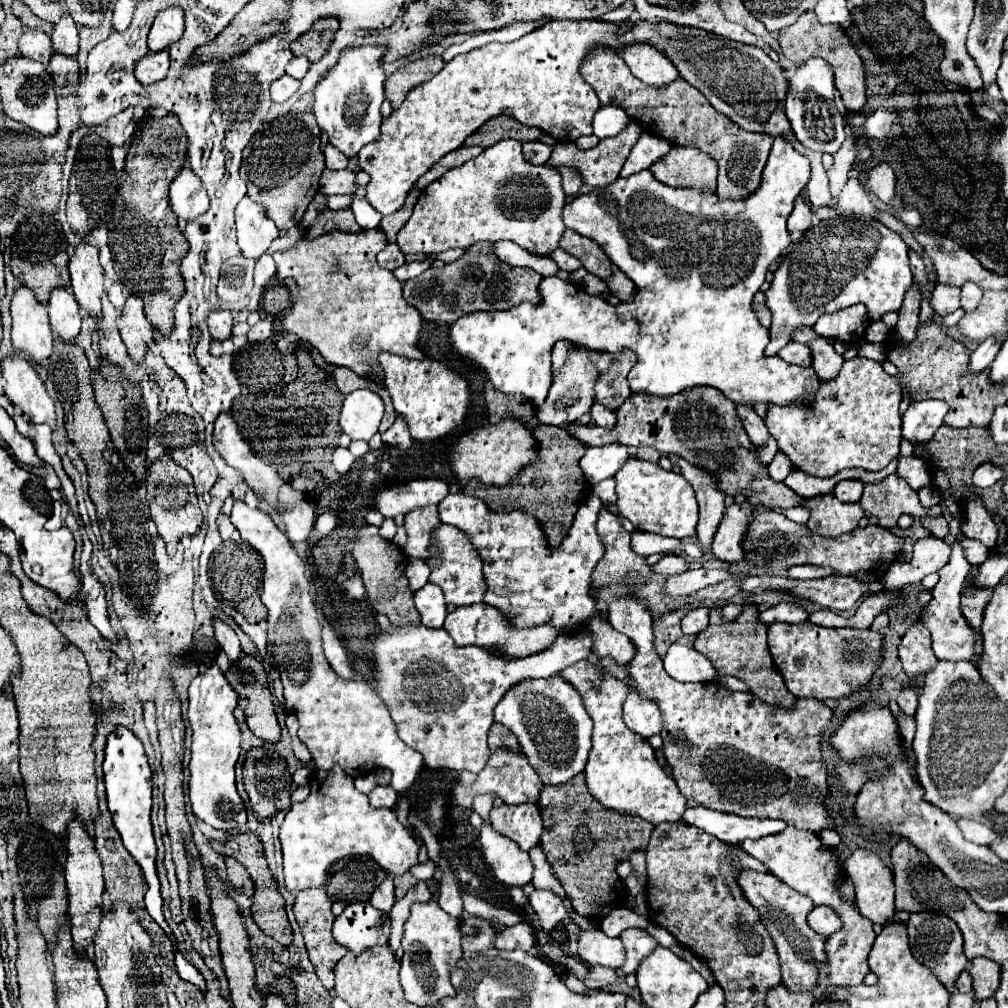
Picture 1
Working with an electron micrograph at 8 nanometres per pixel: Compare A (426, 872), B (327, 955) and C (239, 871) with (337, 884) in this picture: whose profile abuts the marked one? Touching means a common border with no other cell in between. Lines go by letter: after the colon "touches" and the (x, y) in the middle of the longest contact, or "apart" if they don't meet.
A: apart
B: touches (328, 894)
C: apart

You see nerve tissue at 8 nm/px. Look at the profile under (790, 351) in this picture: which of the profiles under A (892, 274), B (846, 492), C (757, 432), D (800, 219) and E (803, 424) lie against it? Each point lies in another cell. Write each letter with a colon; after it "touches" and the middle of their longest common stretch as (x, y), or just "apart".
A: touches (782, 347)
B: apart
C: apart
D: apart
E: apart

